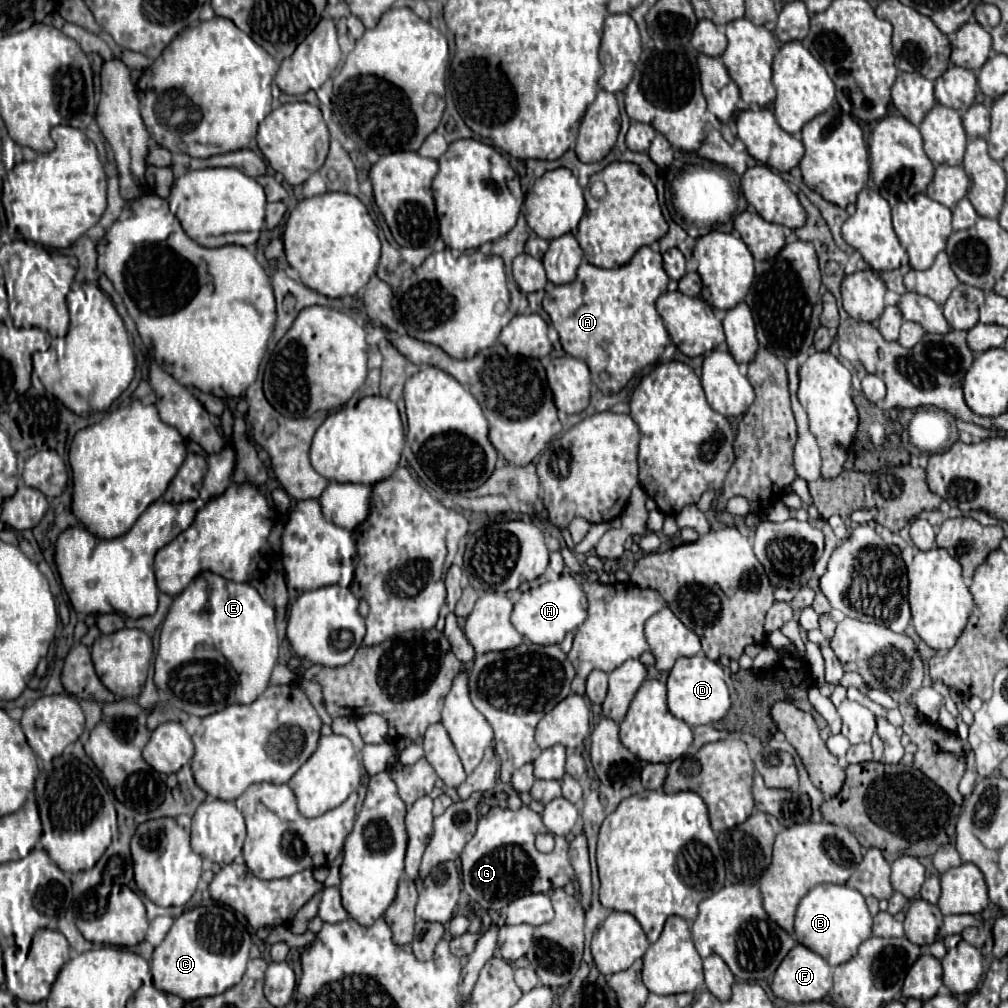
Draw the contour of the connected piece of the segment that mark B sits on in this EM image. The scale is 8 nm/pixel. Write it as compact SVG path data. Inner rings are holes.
M832 883L816 885L800 901L794 925L796 925L794 939L800 945L804 945L810 951L824 957L832 967L836 967L836 965L848 961L852 955L856 955L858 945L872 935L872 917L868 913L868 907L866 907L860 891L850 889L846 885L832 885Z

